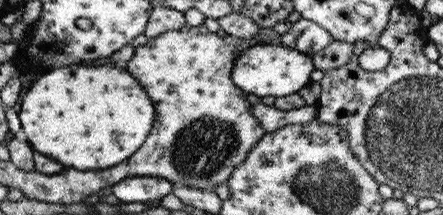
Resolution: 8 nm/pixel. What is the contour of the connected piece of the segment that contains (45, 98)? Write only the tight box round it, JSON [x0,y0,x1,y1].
[16,59,154,170]

